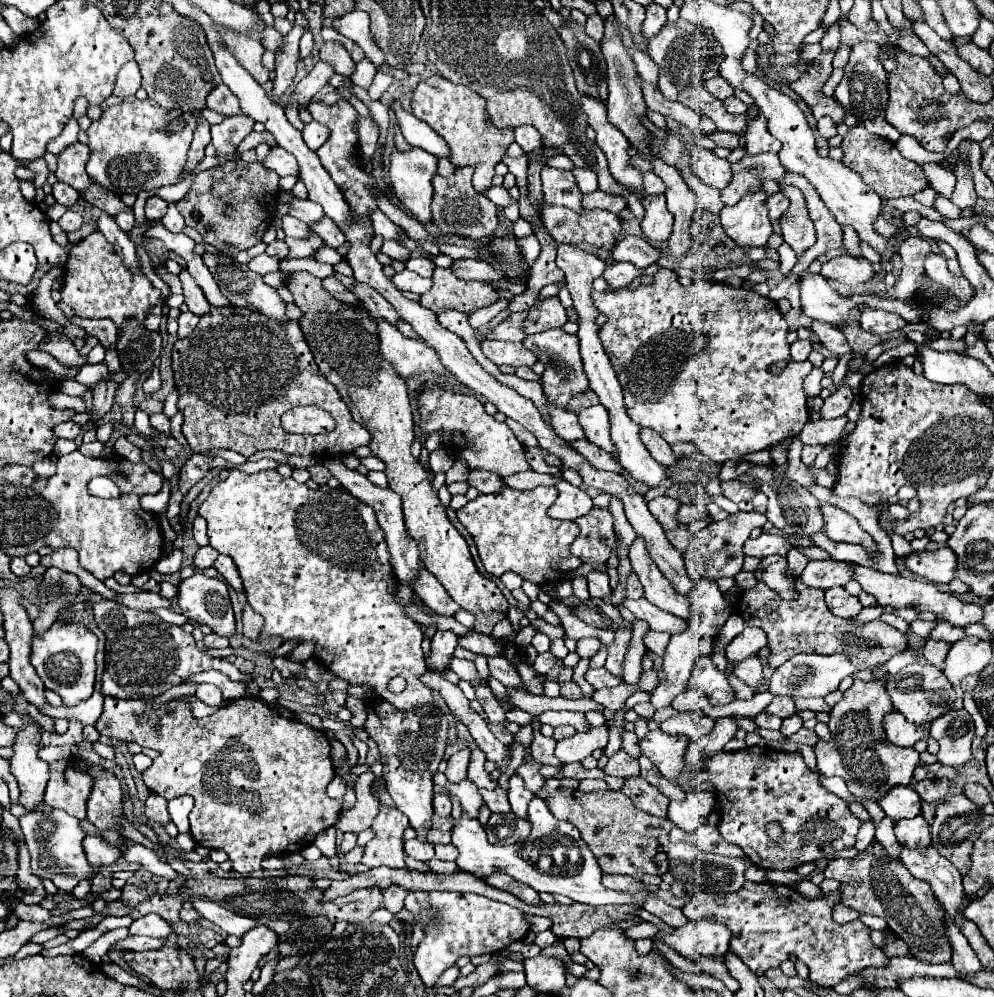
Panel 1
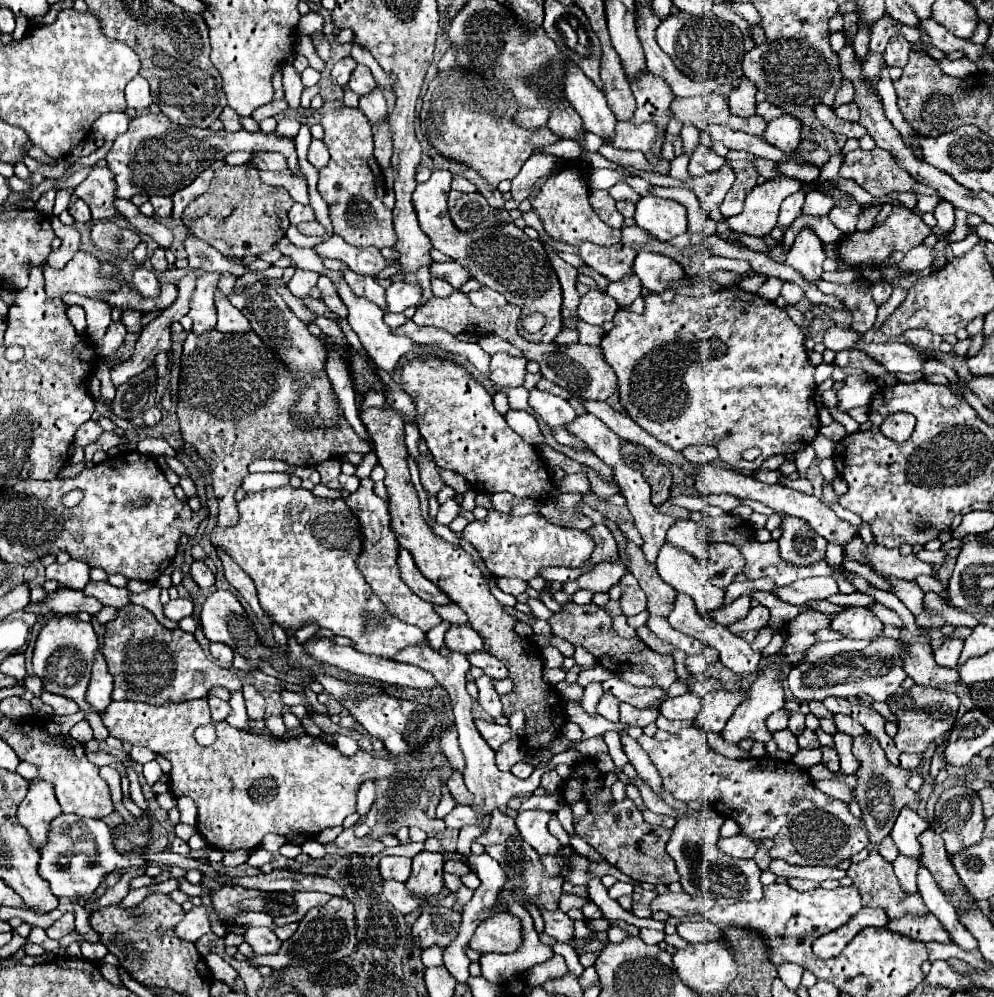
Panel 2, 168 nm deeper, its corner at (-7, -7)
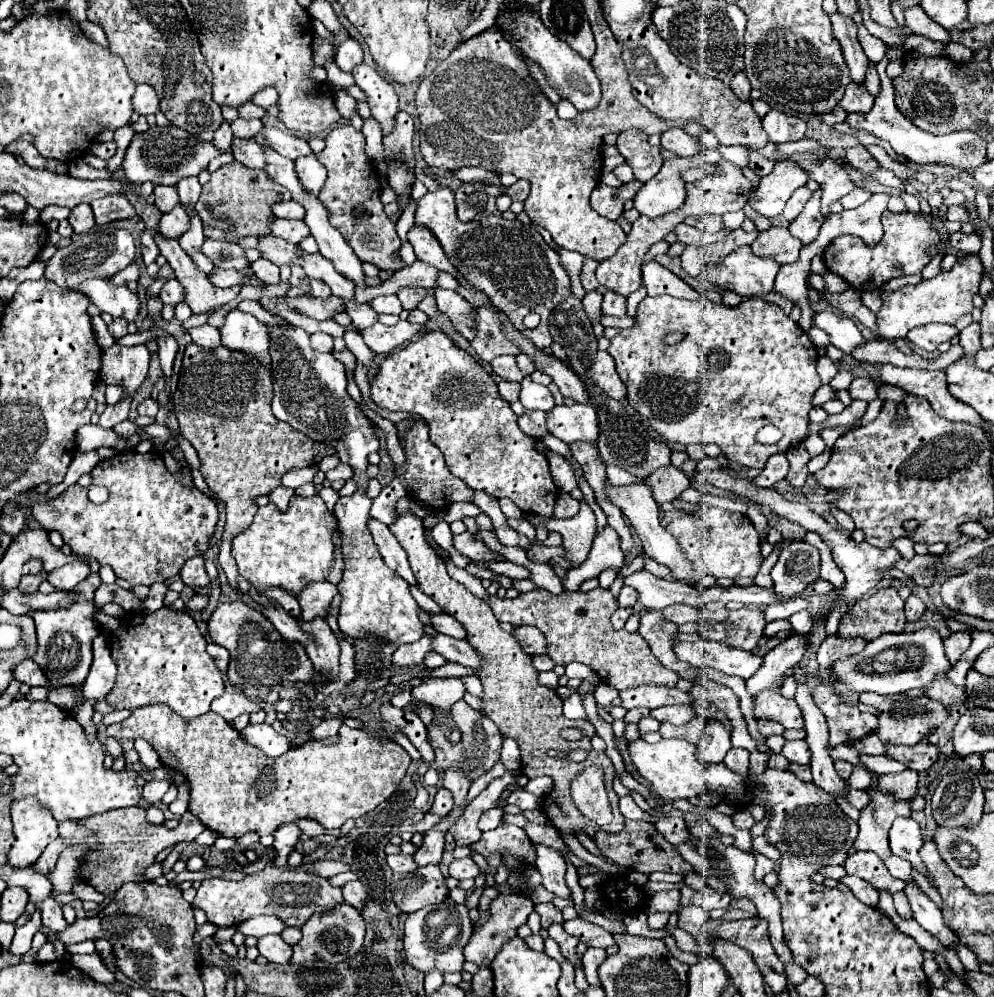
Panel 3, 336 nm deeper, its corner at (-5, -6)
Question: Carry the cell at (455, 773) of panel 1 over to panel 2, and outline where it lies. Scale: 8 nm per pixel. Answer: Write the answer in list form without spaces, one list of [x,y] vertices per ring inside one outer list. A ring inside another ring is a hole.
[[[452,772],[452,776],[448,778],[448,782],[446,782],[446,786],[448,786],[448,790],[452,792],[452,798],[456,800],[456,804],[472,804],[472,794],[466,790],[466,784],[464,784],[464,778],[462,778],[462,774],[460,772]]]

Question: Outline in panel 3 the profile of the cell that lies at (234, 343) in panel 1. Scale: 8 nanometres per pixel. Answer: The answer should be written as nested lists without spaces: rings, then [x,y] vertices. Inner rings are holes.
[[[190,343],[184,351],[178,387],[172,395],[180,433],[196,449],[208,487],[226,505],[226,527],[220,541],[218,561],[228,577],[228,583],[236,589],[238,571],[230,547],[232,539],[250,527],[258,511],[254,499],[270,495],[276,487],[280,487],[282,475],[290,469],[318,465],[322,457],[336,453],[332,447],[316,443],[308,435],[294,431],[288,423],[276,419],[270,409],[272,391],[270,371],[264,371],[256,359],[248,359],[248,355],[228,351],[226,347],[204,351],[202,347]]]

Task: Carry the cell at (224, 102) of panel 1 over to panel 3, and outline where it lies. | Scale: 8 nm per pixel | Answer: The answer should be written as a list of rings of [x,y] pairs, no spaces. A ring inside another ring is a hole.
[[[224,121],[220,125],[220,129],[214,133],[212,145],[220,151],[220,153],[228,153],[230,151],[230,143],[232,143],[232,131],[230,131],[230,123]]]

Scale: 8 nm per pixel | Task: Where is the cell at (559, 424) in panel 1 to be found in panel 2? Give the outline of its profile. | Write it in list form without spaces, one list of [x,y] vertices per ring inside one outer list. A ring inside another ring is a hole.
[[[534,388],[534,390],[530,390],[528,402],[550,428],[566,428],[576,418],[576,412],[568,404],[568,400],[562,400],[554,394],[548,394],[548,392]]]

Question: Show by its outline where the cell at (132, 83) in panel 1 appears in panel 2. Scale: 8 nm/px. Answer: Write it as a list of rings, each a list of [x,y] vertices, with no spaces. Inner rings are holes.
[[[136,76],[128,82],[126,86],[126,102],[128,108],[134,110],[144,110],[152,104],[152,96],[150,96],[150,86],[142,76]]]

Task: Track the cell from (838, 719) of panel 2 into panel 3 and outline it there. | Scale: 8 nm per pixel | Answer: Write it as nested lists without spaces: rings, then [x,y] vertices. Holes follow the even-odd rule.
[[[876,733],[860,739],[860,743],[854,743],[854,747],[860,753],[866,753],[866,755],[886,755],[886,745],[878,741],[878,735]]]

